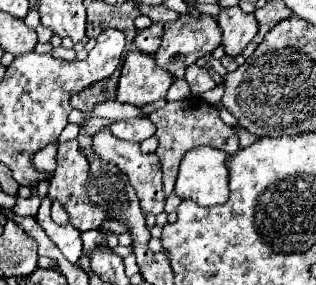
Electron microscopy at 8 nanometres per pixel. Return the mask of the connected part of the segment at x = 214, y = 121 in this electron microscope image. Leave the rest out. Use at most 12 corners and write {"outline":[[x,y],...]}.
{"outline":[[190,96],[152,112],[164,192],[198,146],[234,154],[238,134]]}

